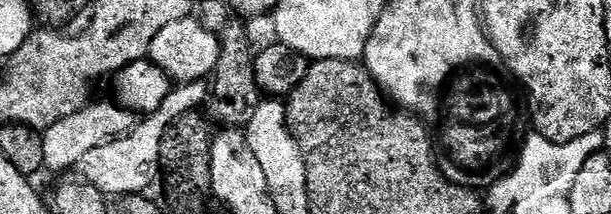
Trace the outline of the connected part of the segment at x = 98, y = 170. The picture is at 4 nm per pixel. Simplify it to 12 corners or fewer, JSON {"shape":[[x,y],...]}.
{"shape":[[183,82],[134,129],[80,156],[101,194],[146,194],[162,170],[164,132],[207,101]]}

